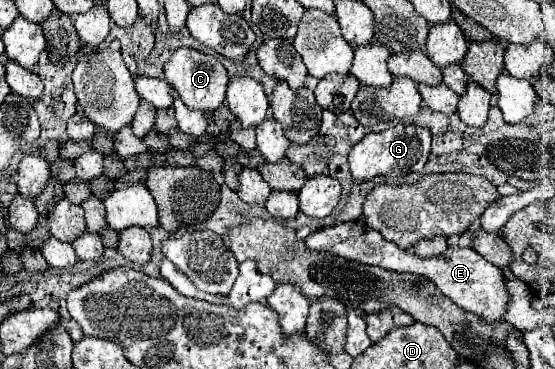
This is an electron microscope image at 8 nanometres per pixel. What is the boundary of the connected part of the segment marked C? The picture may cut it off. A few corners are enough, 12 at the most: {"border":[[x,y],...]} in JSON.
{"border":[[176,48],[164,78],[188,108],[212,112],[228,72],[210,54]]}

